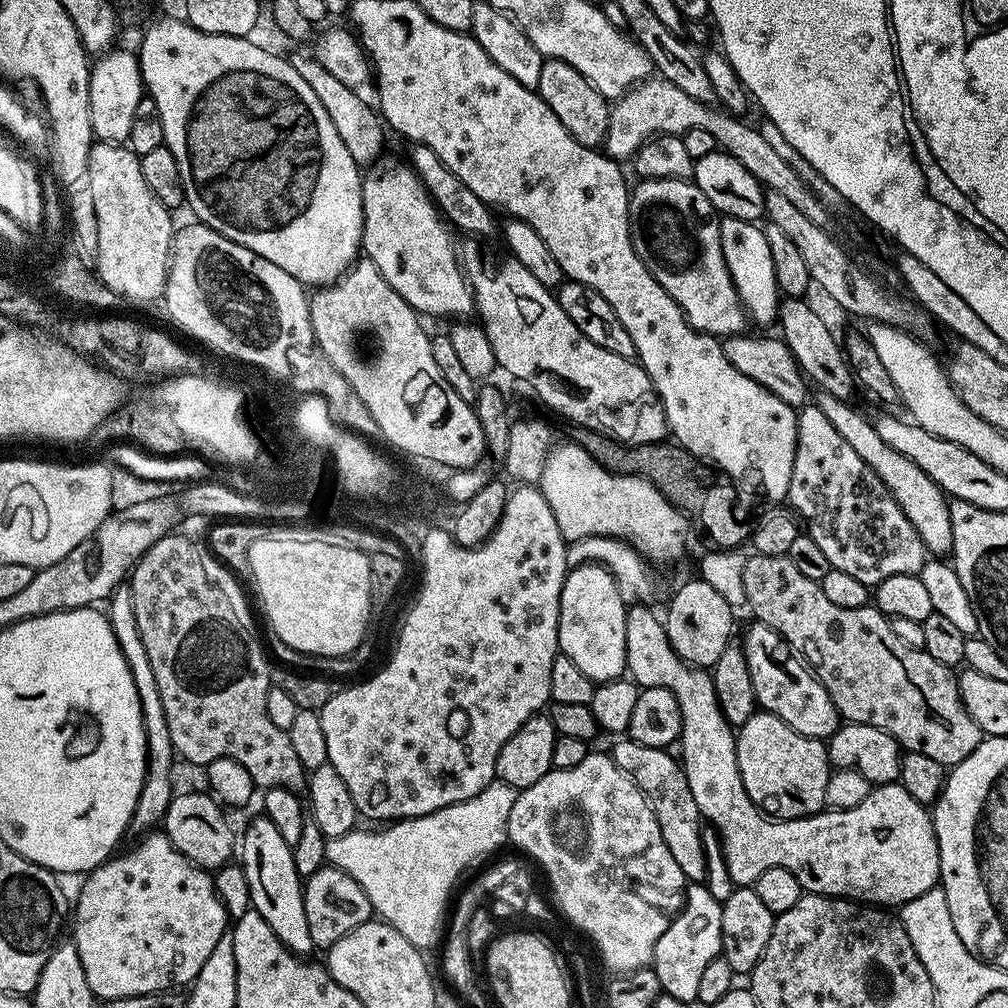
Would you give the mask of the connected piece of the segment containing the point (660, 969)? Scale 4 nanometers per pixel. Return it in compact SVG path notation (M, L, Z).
M700 882L689 883L683 896L684 909L669 919L662 938L654 946L650 966L658 974L658 982L667 995L692 1002L696 1000L698 981L706 965L721 955L722 903Z

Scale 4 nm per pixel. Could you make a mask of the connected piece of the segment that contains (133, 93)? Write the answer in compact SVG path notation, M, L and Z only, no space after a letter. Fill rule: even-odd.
M109 51L101 55L100 60L90 68L90 122L92 135L97 141L110 144L124 144L128 139L134 122L138 119L136 112L140 108L140 99L145 99L146 89L140 73L140 62L135 51Z

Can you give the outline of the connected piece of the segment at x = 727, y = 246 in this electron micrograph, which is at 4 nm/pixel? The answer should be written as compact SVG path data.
M726 216L720 222L722 254L730 270L730 278L736 287L740 305L744 307L747 319L756 324L768 324L777 319L782 303L782 293L774 278L774 258L770 258L770 245L766 243L766 234L759 223L739 220Z

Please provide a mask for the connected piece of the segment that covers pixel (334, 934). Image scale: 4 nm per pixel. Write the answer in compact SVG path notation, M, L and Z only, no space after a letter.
M325 866L318 869L306 877L302 887L306 923L312 943L317 949L326 950L334 946L334 942L338 942L338 938L346 938L346 934L350 934L354 926L362 926L367 920L373 919L372 903L366 890L362 890L362 886L358 886L358 882L350 878L350 874L338 867Z

